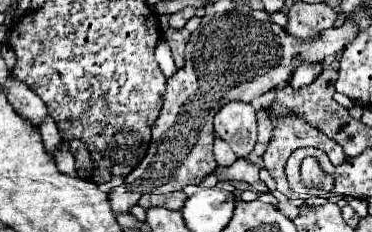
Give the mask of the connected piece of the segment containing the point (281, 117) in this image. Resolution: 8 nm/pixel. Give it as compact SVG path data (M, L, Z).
M284 112L284 114L276 114L274 116L274 130L272 130L272 138L266 146L266 152L264 152L264 166L266 170L272 174L272 178L276 180L276 190L282 192L284 196L288 196L288 184L286 184L286 174L284 174L284 166L286 166L286 160L288 156L298 150L298 148L304 148L304 146L312 146L312 148L320 148L328 154L330 162L334 166L346 162L346 154L342 150L342 146L338 142L334 142L332 138L328 138L324 132L318 132L318 128L310 126L302 116L294 114L294 112Z

